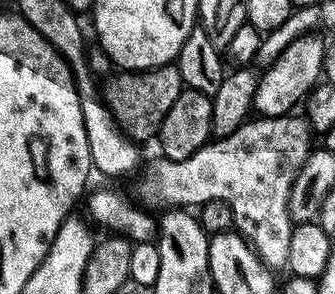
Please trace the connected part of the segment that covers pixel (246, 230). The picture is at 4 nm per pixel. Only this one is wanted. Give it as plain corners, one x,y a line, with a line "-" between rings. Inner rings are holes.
299,116
250,118
227,136
211,139
188,158
157,158
137,173
137,199
150,210
190,206
186,204
200,206
204,202
222,200
232,210
238,235
250,241
254,253
267,268
285,269
288,241
294,229
288,214
288,194
292,194
292,182
296,182
300,166
304,166
312,151
311,125

